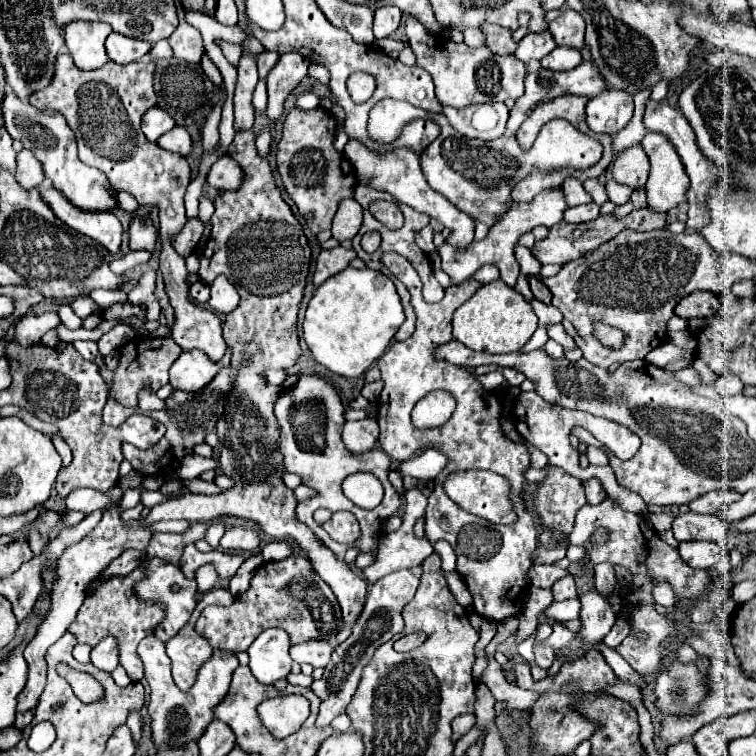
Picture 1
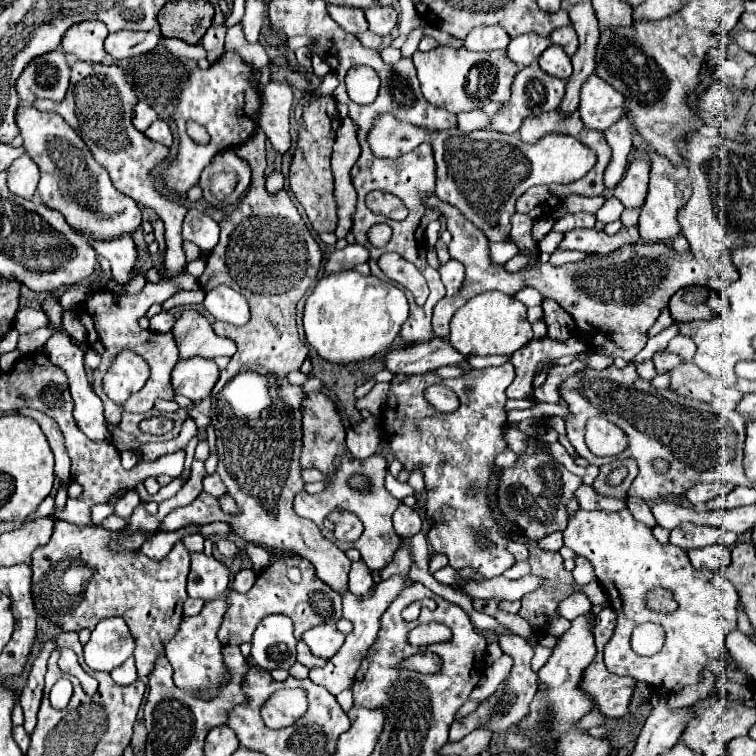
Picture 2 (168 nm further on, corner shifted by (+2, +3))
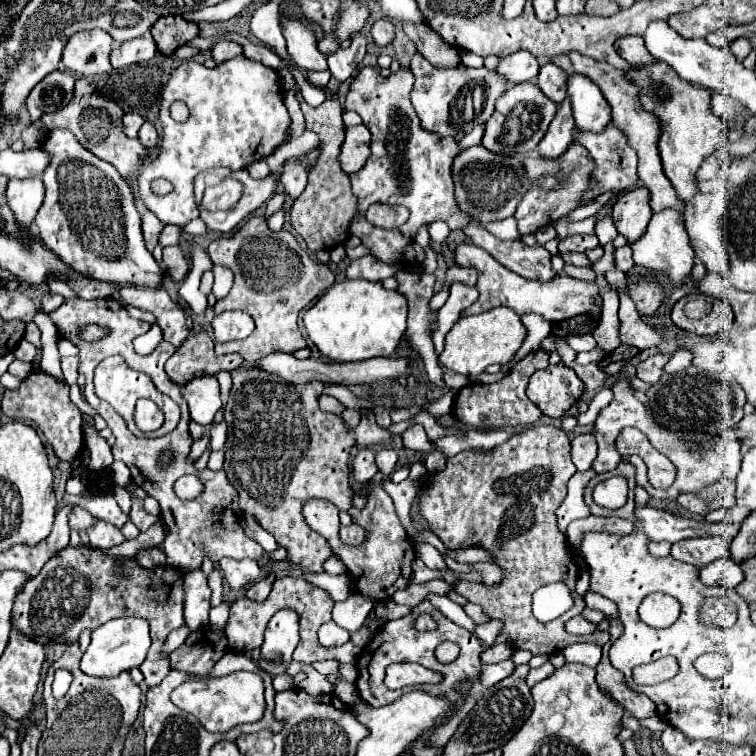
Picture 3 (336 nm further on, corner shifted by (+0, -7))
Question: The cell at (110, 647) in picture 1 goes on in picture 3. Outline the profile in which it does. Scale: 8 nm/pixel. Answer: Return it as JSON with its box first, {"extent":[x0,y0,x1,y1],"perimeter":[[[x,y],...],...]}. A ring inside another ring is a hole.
{"extent":[80,616,150,678],"perimeter":[[[130,616],[130,618],[110,620],[92,632],[92,642],[80,660],[80,670],[88,676],[112,678],[116,674],[120,674],[122,670],[130,670],[134,666],[140,666],[146,658],[148,646],[150,646],[148,622],[144,622],[144,618]]]}

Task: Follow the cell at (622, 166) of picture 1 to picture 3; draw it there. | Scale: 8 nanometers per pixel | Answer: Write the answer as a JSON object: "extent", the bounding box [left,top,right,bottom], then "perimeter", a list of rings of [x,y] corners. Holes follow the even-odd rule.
{"extent":[612,186,652,244],"perimeter":[[[640,186],[622,194],[614,204],[612,218],[616,230],[628,240],[628,244],[634,244],[638,238],[642,238],[652,218],[648,190]]]}

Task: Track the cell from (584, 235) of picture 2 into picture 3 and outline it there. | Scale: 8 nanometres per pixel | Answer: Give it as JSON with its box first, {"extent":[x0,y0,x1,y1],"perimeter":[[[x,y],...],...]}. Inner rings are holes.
{"extent":[614,246,634,272],"perimeter":[[[630,246],[616,248],[614,254],[616,254],[616,266],[618,266],[618,270],[628,272],[628,270],[634,266],[634,260],[632,260],[632,248],[630,248]]]}

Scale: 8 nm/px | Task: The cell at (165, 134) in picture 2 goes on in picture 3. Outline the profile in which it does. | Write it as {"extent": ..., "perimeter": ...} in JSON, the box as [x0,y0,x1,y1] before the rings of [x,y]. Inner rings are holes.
{"extent":[138,122,158,148],"perimeter":[[[144,122],[138,130],[138,140],[146,146],[146,148],[154,148],[158,144],[158,132],[150,122]]]}

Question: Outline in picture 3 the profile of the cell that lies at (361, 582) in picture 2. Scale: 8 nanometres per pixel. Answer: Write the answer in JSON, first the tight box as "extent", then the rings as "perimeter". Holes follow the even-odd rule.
{"extent":[332,594,374,634],"perimeter":[[[350,594],[344,602],[334,604],[332,620],[346,628],[350,634],[354,634],[366,624],[366,618],[372,608],[374,608],[372,600],[366,600],[364,596],[360,598],[358,594]]]}

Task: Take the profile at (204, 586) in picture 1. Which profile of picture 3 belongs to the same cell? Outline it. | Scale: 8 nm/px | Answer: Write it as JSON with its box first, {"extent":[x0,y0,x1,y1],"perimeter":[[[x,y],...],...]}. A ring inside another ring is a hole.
{"extent":[162,626,188,656],"perimeter":[[[182,626],[182,628],[178,628],[178,630],[174,630],[174,632],[170,632],[168,634],[168,638],[166,638],[166,642],[164,642],[164,646],[162,646],[162,652],[168,656],[170,652],[174,652],[180,644],[184,644],[184,640],[188,638],[188,628],[186,626]]]}

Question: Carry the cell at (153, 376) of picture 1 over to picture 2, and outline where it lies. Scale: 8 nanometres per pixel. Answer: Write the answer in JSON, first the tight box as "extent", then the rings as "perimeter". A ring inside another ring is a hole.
{"extent":[80,272,198,424],"perimeter":[[[184,272],[182,276],[178,276],[174,280],[162,278],[156,284],[148,282],[144,286],[144,290],[136,296],[114,296],[110,306],[96,306],[94,312],[90,312],[90,302],[84,304],[84,308],[80,308],[80,320],[86,326],[88,334],[92,334],[92,336],[88,336],[88,344],[92,350],[96,350],[102,356],[102,364],[94,370],[92,388],[94,388],[96,396],[100,396],[100,400],[104,402],[104,414],[110,424],[118,424],[122,412],[144,414],[152,410],[156,398],[172,400],[174,392],[172,392],[172,384],[170,384],[170,372],[178,360],[178,348],[174,344],[173,334],[172,332],[152,333],[150,330],[142,330],[138,326],[138,318],[142,314],[146,314],[146,310],[152,304],[164,302],[166,298],[170,298],[172,294],[176,294],[180,290],[196,290],[196,288],[198,288],[198,280],[194,276],[190,276],[188,272]],[[122,350],[130,350],[130,352],[136,352],[138,356],[142,356],[150,367],[150,377],[146,384],[138,392],[132,394],[124,404],[112,404],[112,400],[102,390],[102,378],[104,378],[104,372],[108,372],[108,364],[112,364],[112,356],[116,356],[116,352],[122,352]]]}

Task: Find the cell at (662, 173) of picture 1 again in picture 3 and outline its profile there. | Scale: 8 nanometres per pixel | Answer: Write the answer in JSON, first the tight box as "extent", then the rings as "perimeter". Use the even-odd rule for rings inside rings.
{"extent":[632,210,694,288],"perimeter":[[[662,210],[660,214],[654,214],[646,234],[632,246],[636,266],[654,274],[666,274],[672,286],[676,288],[686,282],[686,278],[692,274],[692,268],[694,268],[694,250],[688,242],[686,228],[678,220],[680,220],[680,214],[676,210]]]}

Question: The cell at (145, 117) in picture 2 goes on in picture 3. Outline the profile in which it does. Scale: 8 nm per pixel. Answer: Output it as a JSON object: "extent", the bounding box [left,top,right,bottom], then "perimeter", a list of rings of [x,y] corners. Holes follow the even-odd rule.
{"extent":[122,112,144,138],"perimeter":[[[128,112],[122,116],[122,126],[124,126],[124,134],[128,138],[136,138],[138,136],[138,130],[142,126],[144,118],[140,114],[134,114],[134,112]]]}

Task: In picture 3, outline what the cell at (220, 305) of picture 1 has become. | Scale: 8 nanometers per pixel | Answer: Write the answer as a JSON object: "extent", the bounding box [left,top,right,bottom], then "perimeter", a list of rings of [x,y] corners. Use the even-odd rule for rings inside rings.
{"extent":[212,312,254,342],"perimeter":[[[222,312],[212,320],[216,342],[244,340],[254,332],[254,320],[246,312]]]}

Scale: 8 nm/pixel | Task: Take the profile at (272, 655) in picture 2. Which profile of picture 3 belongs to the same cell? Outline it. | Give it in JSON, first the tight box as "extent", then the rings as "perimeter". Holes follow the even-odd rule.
{"extent":[258,608,300,674],"perimeter":[[[282,608],[270,618],[264,634],[262,658],[258,660],[258,666],[268,674],[284,674],[292,662],[292,652],[300,642],[298,620],[298,612],[290,608]]]}

